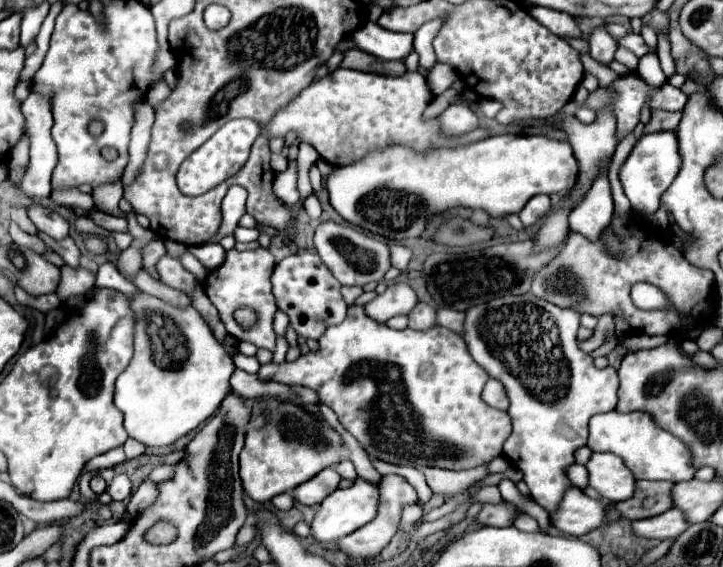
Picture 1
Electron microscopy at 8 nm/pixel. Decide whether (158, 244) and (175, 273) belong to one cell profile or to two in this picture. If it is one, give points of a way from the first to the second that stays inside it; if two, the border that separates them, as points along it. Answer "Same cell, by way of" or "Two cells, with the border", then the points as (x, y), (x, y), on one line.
Two cells, with the border (159, 279), (160, 275), (156, 271), (156, 263), (167, 254)

